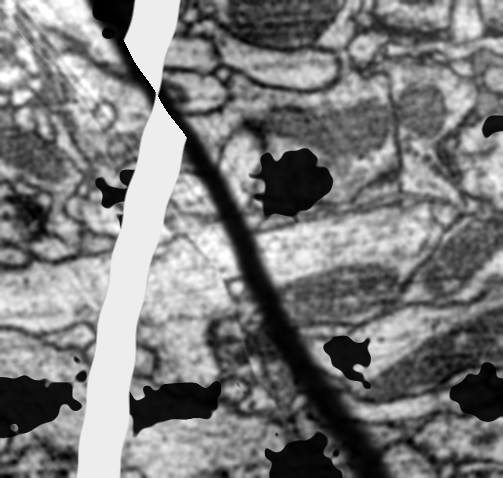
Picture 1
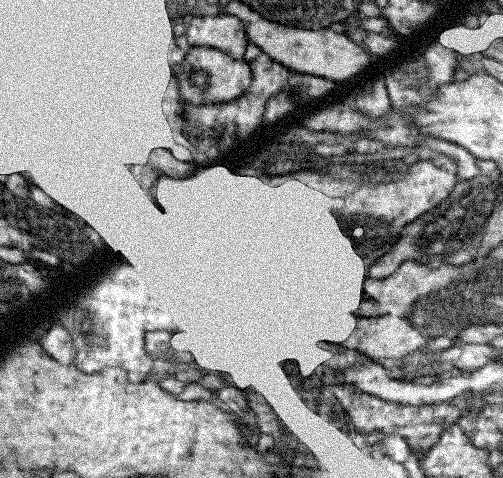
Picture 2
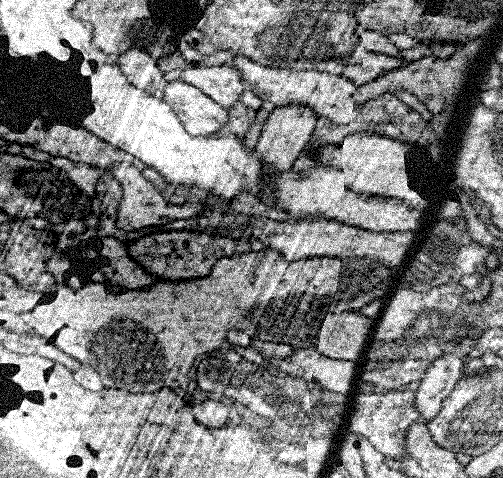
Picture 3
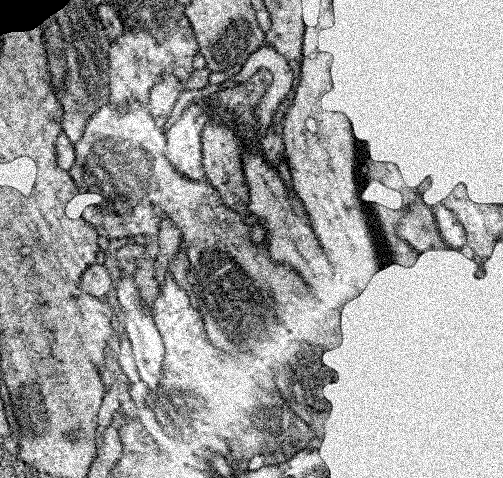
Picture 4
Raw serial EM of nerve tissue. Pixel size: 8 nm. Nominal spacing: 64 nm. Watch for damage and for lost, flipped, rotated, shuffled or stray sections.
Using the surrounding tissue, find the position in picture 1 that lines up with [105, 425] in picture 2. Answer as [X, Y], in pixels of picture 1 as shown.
[174, 438]

